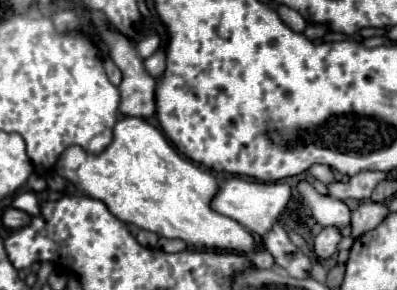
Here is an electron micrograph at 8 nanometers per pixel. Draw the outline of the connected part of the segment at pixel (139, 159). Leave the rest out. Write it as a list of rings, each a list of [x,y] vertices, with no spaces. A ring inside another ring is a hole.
[[[126,116],[118,120],[118,124],[114,126],[114,140],[102,154],[94,156],[94,154],[86,154],[78,146],[70,146],[58,160],[56,172],[62,178],[70,180],[78,188],[78,192],[90,198],[102,200],[118,220],[132,224],[140,230],[150,230],[160,238],[184,240],[190,248],[198,248],[198,250],[216,250],[216,252],[232,252],[232,254],[252,254],[254,250],[258,250],[258,240],[248,228],[212,210],[210,204],[220,192],[218,180],[208,170],[180,156],[174,150],[174,146],[166,140],[166,136],[142,118]]]

